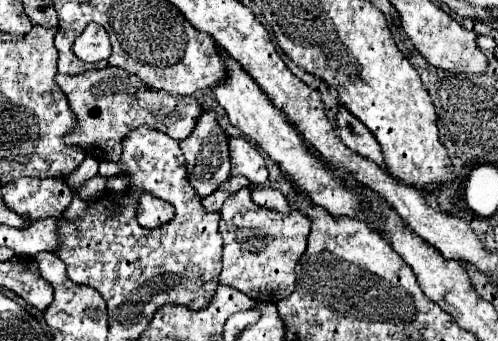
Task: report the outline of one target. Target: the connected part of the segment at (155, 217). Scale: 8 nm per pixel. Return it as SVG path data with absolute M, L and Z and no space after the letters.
M140 196L140 206L138 206L138 222L144 228L156 228L158 224L168 224L168 220L172 220L174 216L174 206L158 200L154 196Z

